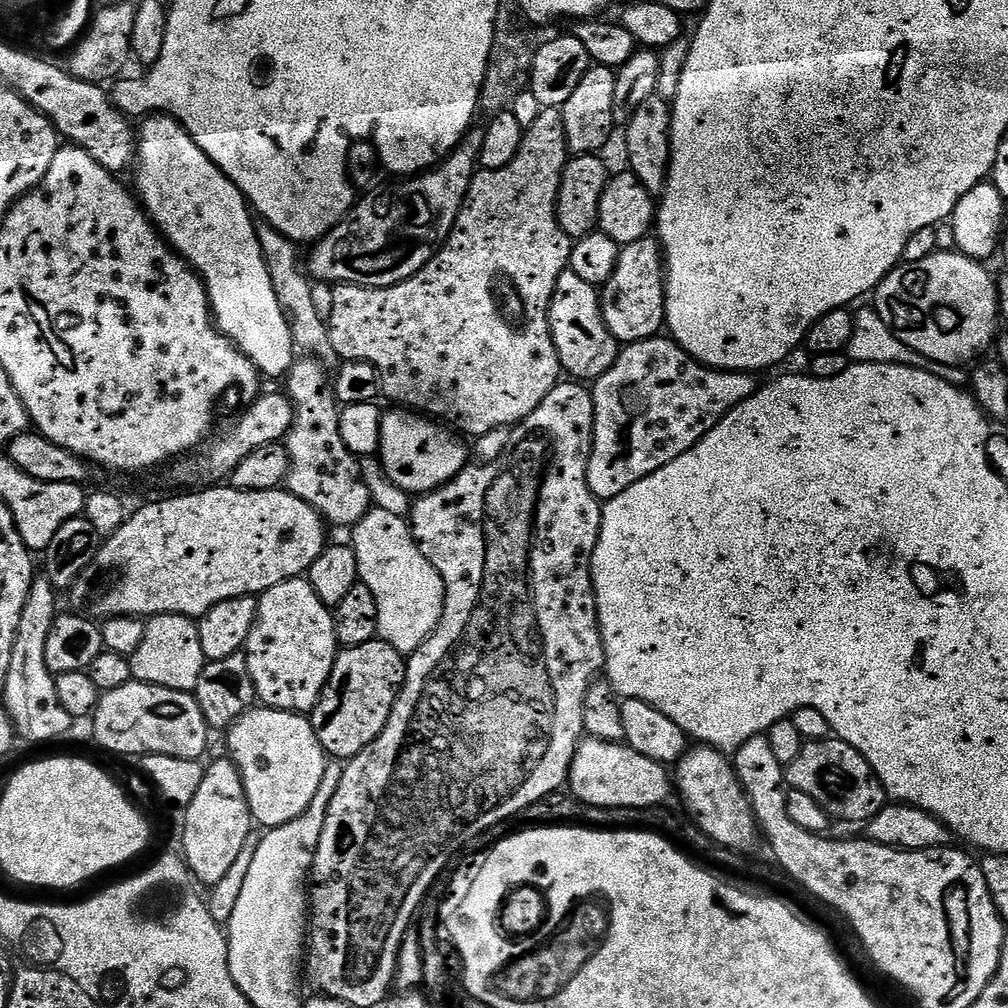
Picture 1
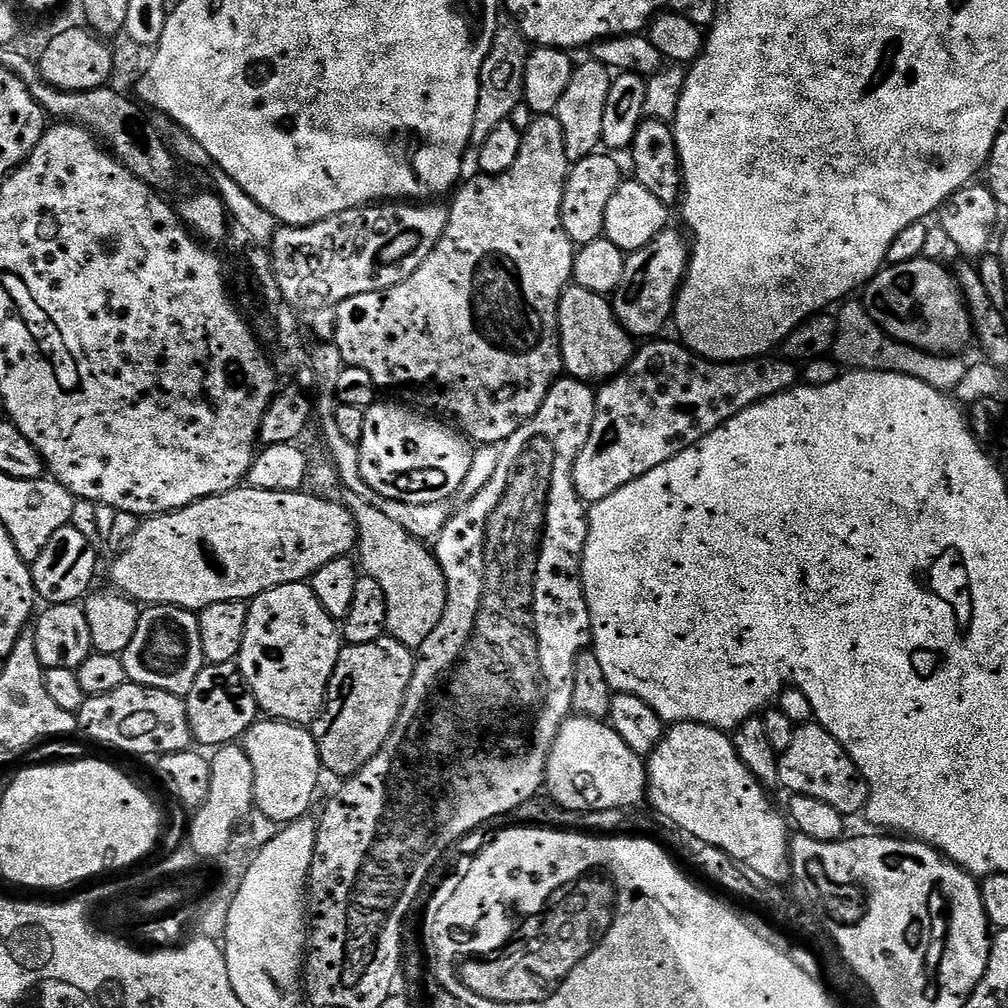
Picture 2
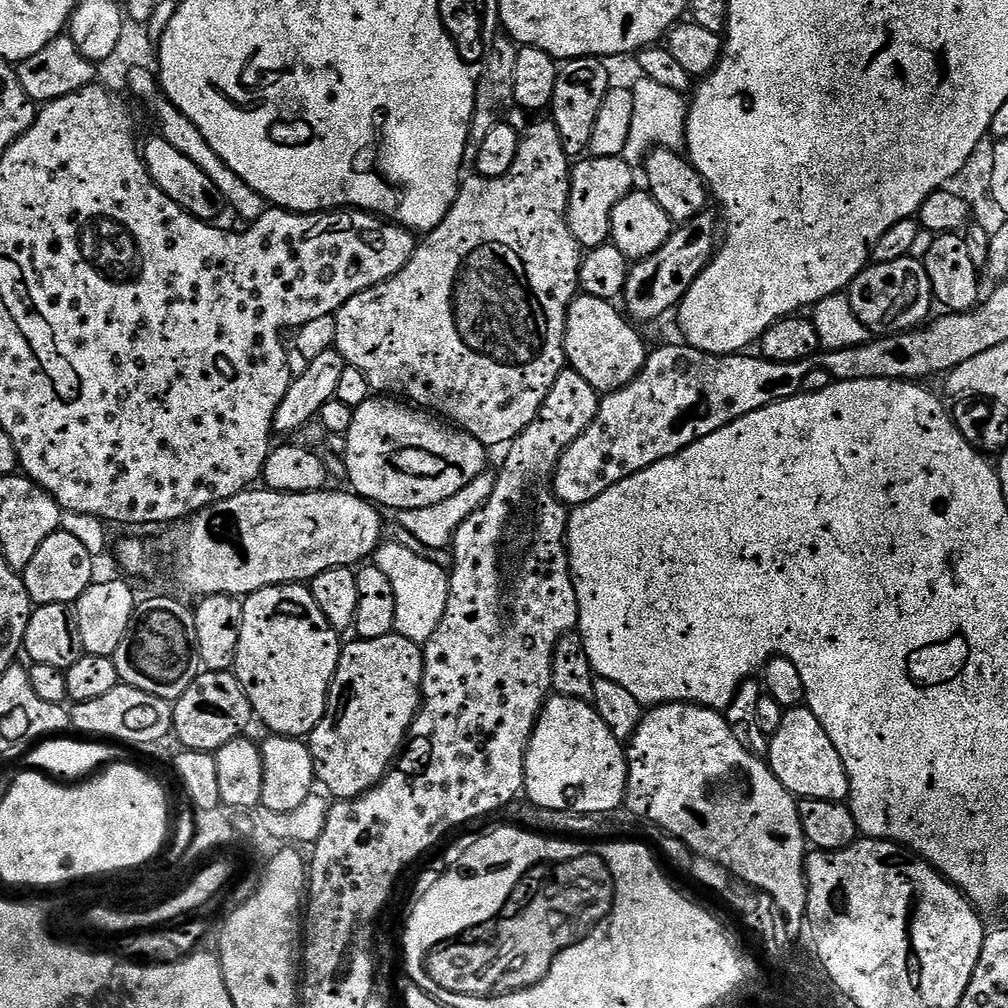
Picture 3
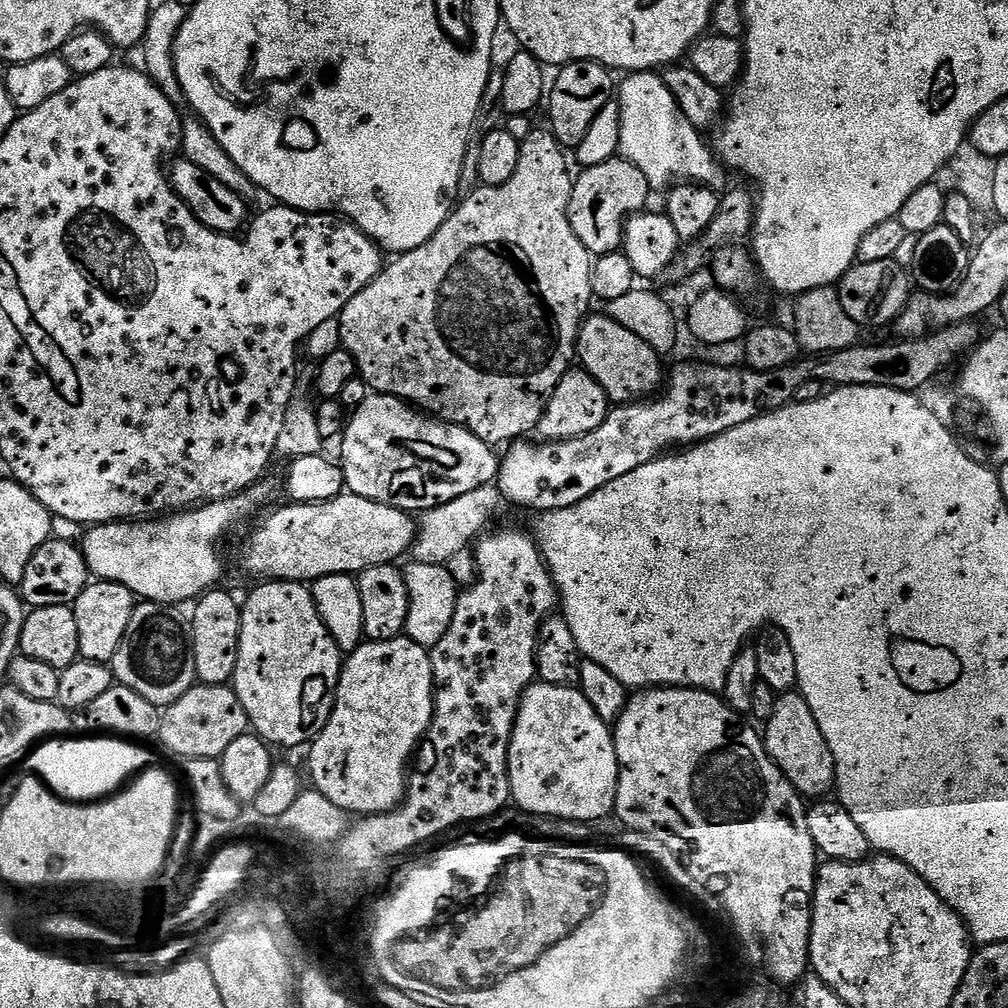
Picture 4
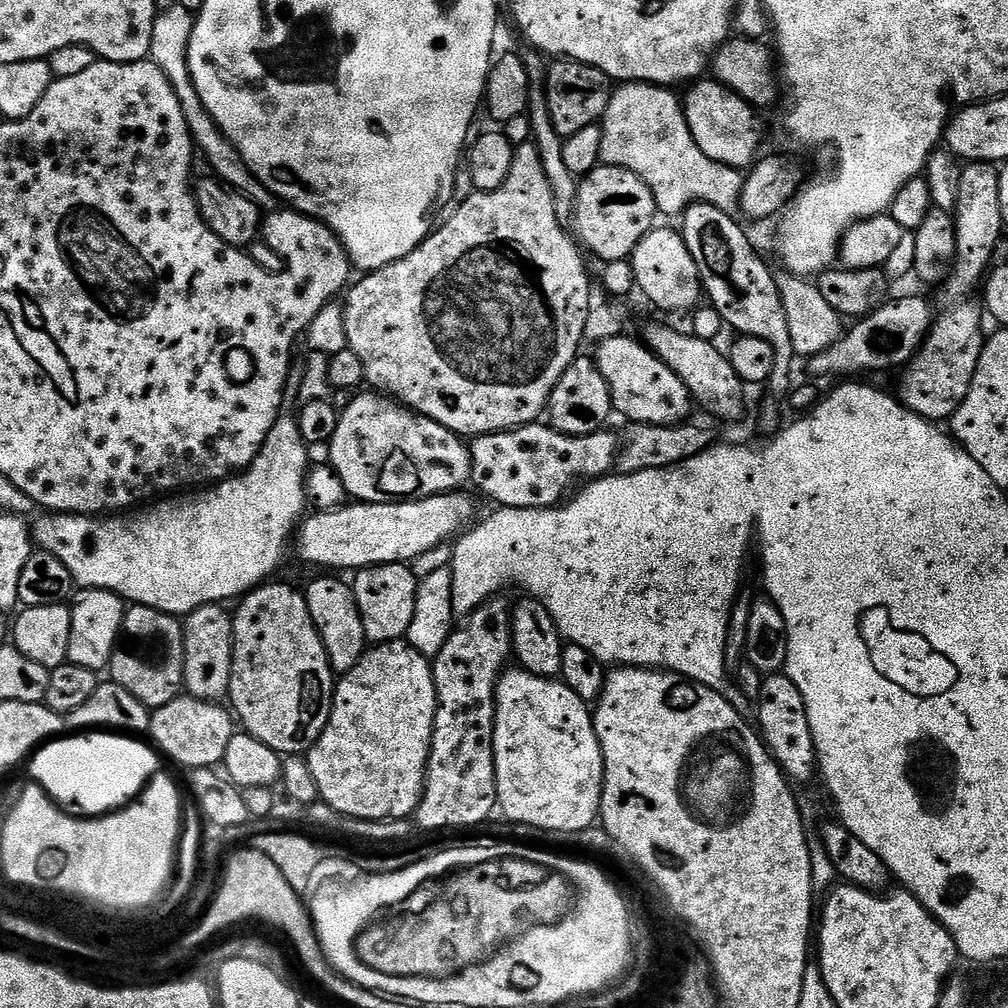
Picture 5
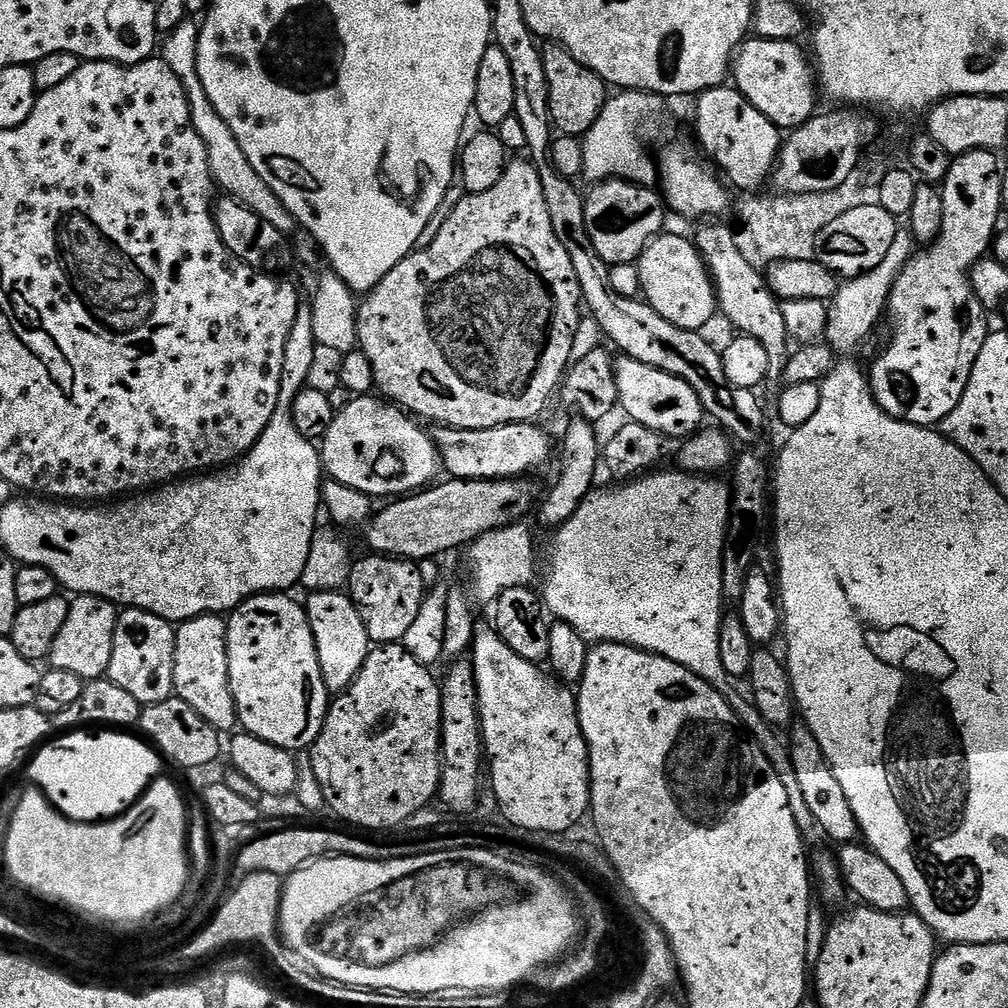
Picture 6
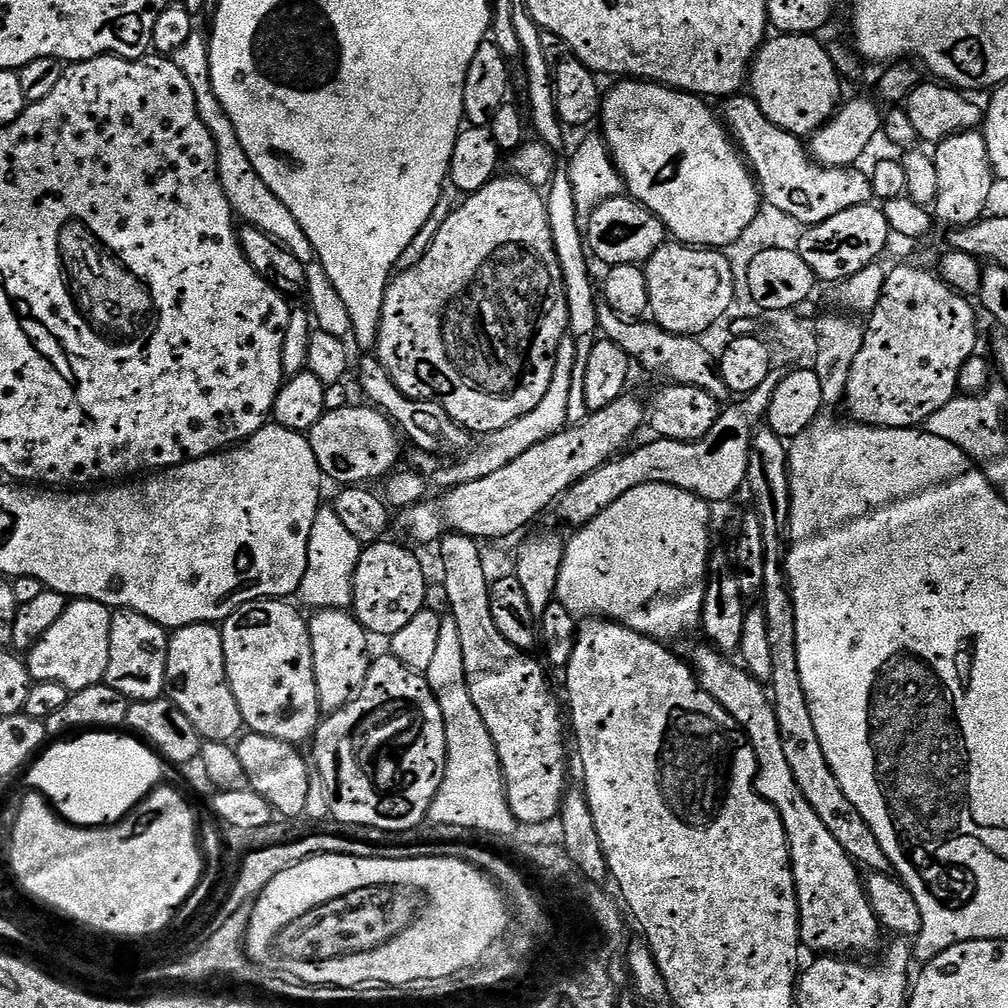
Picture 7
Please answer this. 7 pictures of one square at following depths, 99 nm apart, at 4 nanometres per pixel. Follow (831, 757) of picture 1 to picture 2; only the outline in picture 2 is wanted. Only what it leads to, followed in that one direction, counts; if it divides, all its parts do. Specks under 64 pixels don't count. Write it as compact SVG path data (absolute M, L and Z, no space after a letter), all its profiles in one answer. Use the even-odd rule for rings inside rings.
M818 723L799 725L785 752L779 753L780 783L779 787L789 788L792 796L809 796L822 798L830 802L834 810L841 812L845 818L852 818L855 812L863 813L868 806L868 783L862 778L858 766L850 754Z

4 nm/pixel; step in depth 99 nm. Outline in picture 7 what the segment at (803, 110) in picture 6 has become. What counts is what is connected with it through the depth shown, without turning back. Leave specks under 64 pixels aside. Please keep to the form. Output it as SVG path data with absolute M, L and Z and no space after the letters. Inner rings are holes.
M780 34L775 38L765 39L750 65L750 95L774 126L801 138L811 137L841 103L842 77L836 72L829 49L820 45L815 35Z

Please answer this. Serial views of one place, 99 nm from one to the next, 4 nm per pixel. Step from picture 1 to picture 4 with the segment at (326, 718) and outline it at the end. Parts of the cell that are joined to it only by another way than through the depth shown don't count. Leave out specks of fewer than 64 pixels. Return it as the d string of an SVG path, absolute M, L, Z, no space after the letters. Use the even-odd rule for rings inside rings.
M407 634L394 637L393 640L373 640L361 643L343 661L340 669L340 681L336 687L336 703L332 705L332 713L326 722L324 729L311 741L308 754L308 770L312 778L311 785L322 793L332 804L338 806L348 814L358 816L376 815L382 812L390 812L400 806L404 799L407 785L407 773L404 772L408 758L417 751L418 745L425 739L428 727L432 725L432 713L436 710L436 697L432 682L432 658L429 649L423 648L418 642L414 642Z

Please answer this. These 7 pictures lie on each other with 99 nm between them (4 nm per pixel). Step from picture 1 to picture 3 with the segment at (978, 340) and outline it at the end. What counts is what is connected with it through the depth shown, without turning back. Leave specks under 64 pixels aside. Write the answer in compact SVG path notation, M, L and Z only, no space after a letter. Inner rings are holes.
M911 256L898 258L898 262L869 263L864 271L852 279L846 293L854 314L877 337L910 332L921 327L933 315L934 297L924 261L915 260Z

